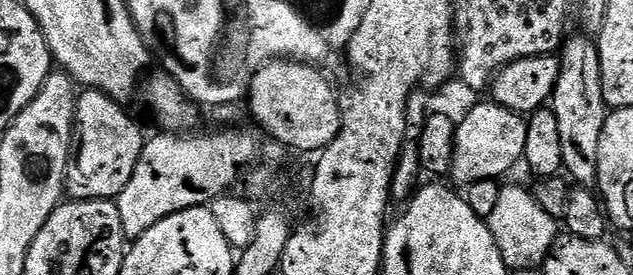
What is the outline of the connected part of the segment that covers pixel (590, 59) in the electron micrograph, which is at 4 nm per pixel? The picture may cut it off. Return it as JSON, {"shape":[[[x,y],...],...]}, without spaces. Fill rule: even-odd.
{"shape":[[[572,34],[565,39],[559,49],[558,59],[560,73],[551,94],[550,107],[554,118],[558,118],[563,171],[577,185],[592,186],[595,185],[598,170],[598,142],[602,138],[602,126],[610,111],[608,105],[604,103],[602,94],[600,49],[595,39],[583,40],[582,37]]]}

